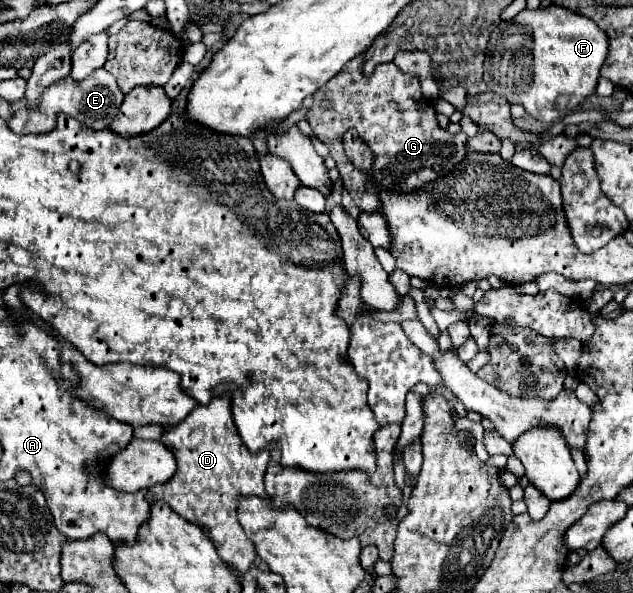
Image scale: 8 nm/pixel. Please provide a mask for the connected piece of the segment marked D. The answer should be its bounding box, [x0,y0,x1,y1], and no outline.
[147,396,269,576]

